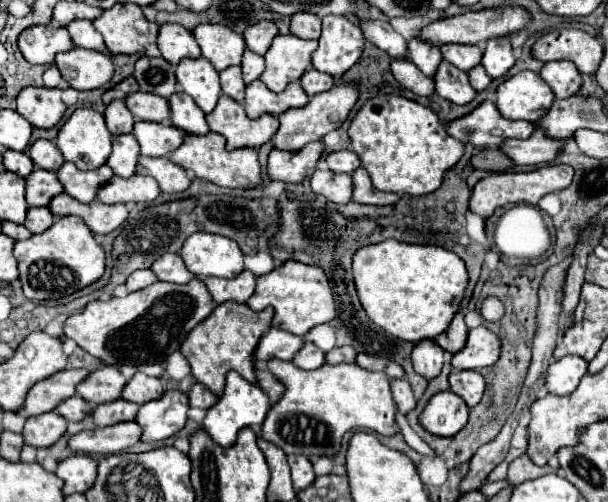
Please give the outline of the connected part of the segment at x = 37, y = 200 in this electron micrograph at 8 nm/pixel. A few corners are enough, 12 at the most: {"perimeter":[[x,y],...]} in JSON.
{"perimeter":[[34,168],[26,178],[28,206],[48,206],[64,192],[54,172]]}

